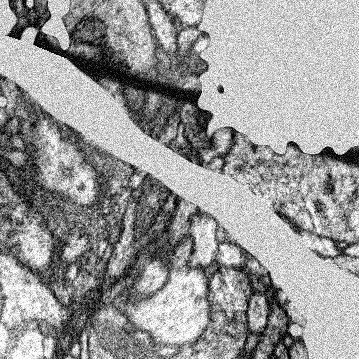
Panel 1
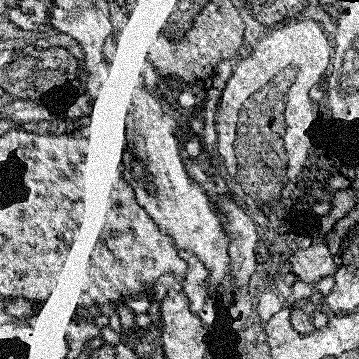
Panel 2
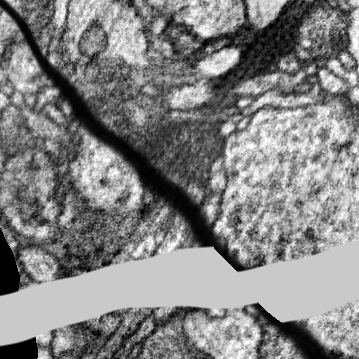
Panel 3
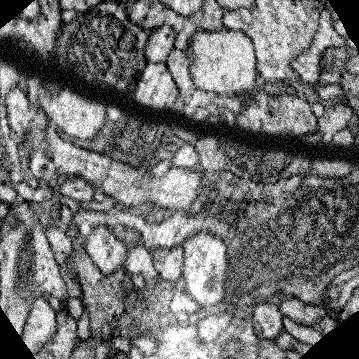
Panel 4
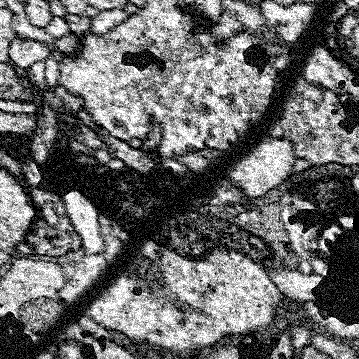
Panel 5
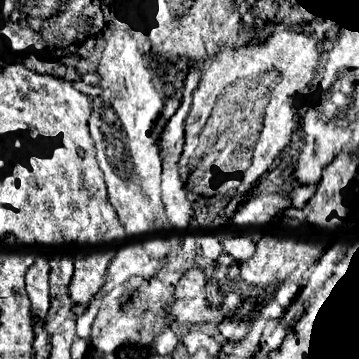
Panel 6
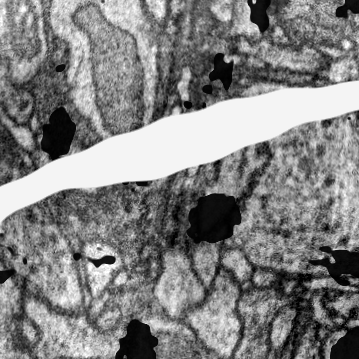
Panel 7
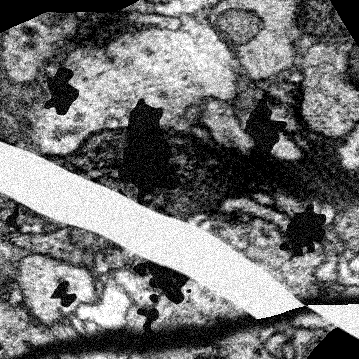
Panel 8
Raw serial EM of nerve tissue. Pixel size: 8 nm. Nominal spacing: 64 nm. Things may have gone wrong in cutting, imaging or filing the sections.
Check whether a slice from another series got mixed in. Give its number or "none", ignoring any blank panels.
4

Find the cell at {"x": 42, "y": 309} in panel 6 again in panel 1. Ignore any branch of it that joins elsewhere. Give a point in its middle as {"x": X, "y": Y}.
{"x": 257, "y": 313}

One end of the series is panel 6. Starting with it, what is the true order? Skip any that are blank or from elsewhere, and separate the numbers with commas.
6, 2, 7, 1, 3, 8, 5

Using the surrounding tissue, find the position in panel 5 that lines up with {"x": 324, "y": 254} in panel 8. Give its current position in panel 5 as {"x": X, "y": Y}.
{"x": 64, "y": 79}

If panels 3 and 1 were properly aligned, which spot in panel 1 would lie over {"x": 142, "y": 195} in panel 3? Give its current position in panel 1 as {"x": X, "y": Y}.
{"x": 93, "y": 207}

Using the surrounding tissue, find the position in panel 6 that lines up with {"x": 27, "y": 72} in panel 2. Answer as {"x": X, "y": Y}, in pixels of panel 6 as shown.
{"x": 53, "y": 9}

